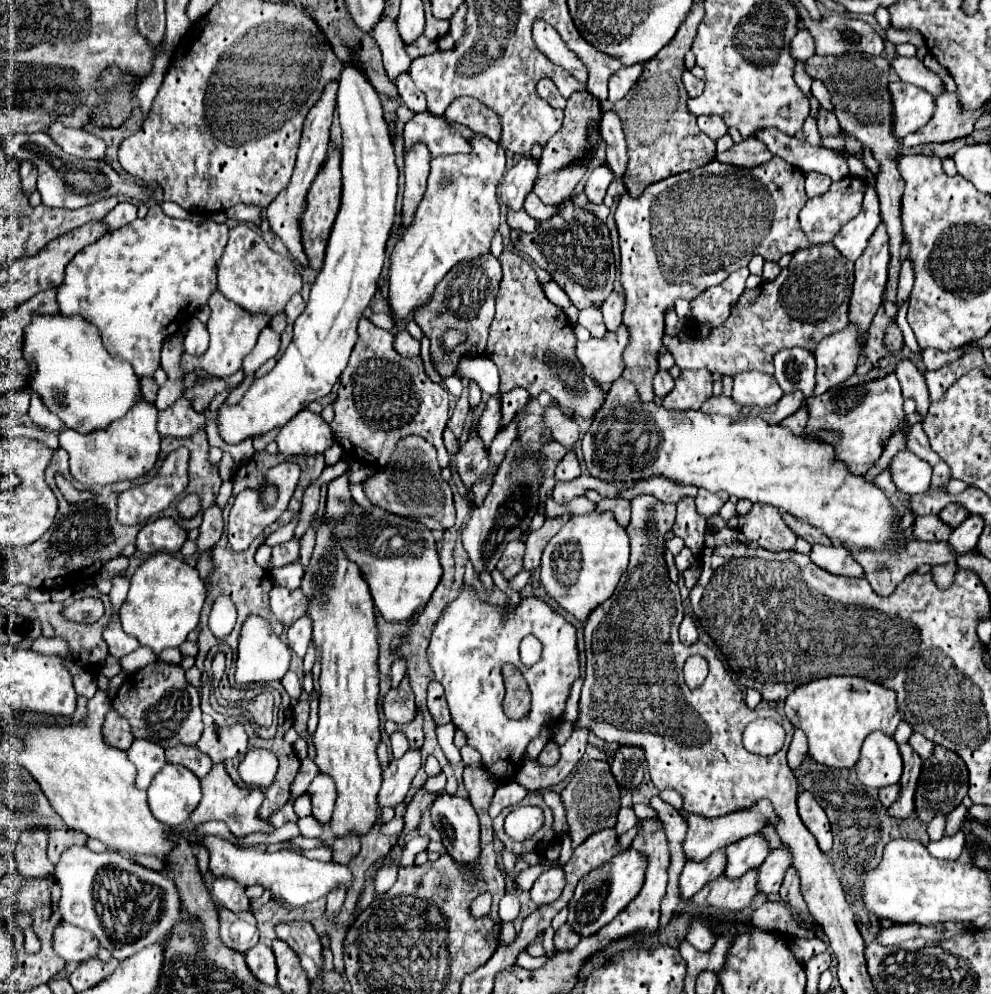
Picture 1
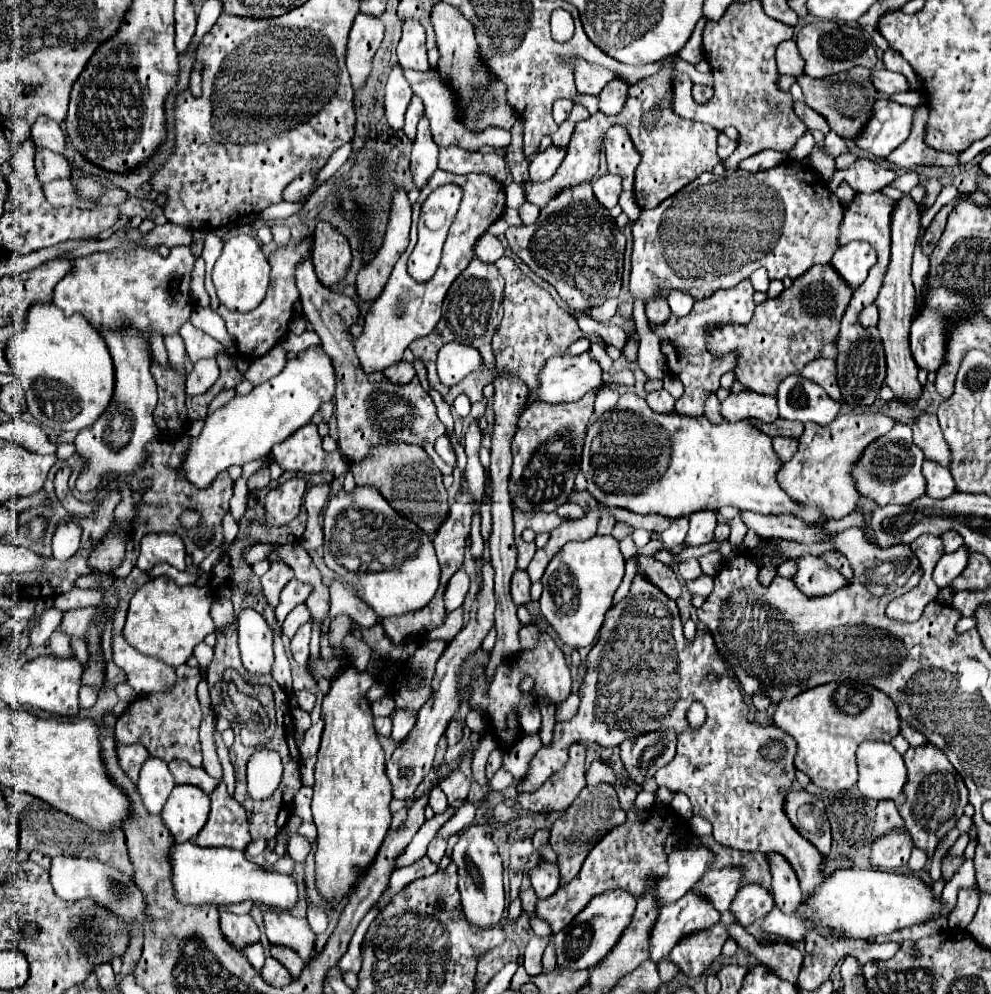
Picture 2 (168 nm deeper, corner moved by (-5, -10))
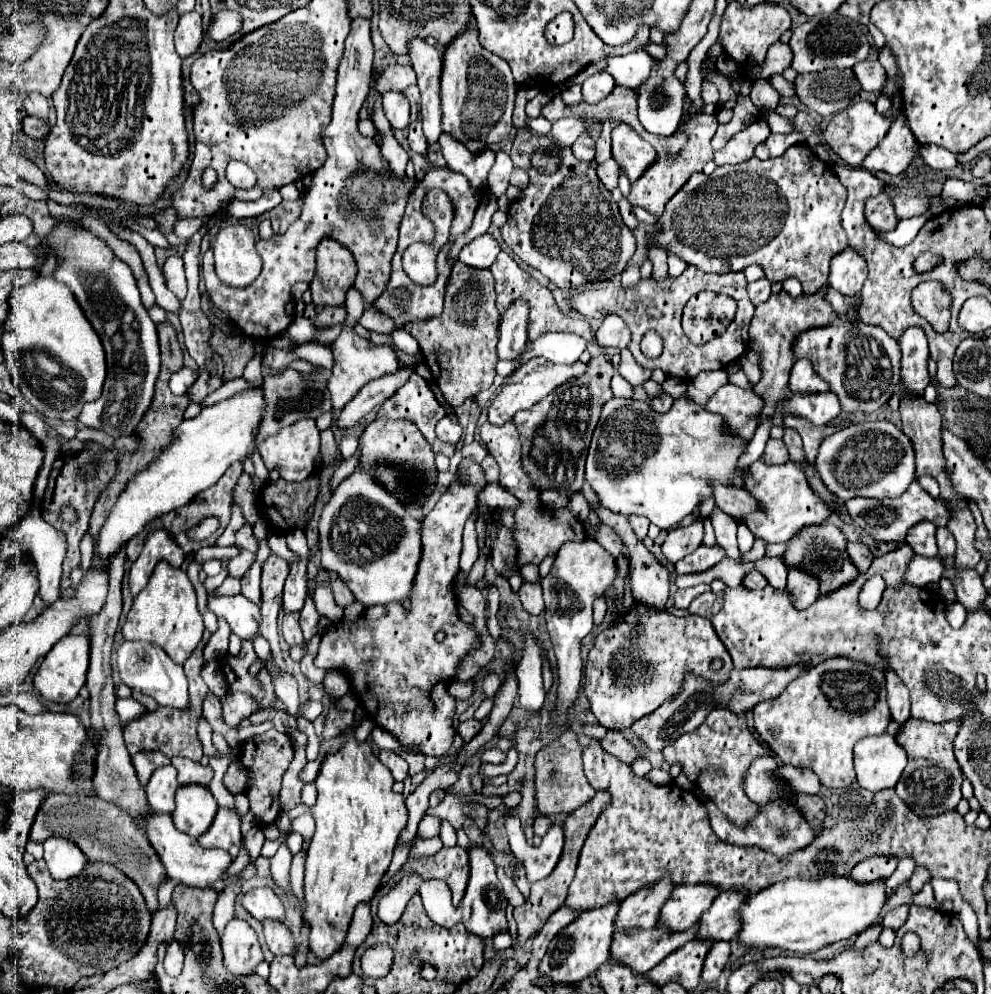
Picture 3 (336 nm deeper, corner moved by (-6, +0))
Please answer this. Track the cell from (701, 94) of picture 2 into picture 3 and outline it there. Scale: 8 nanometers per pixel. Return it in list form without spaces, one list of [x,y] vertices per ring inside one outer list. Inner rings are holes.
[[[708,80],[702,82],[702,100],[706,104],[718,104],[718,90],[714,84],[710,84]]]

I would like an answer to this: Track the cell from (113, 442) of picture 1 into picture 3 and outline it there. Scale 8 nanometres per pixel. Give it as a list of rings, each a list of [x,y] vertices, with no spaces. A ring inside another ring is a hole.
[[[58,218],[58,226],[50,234],[50,244],[56,246],[62,258],[54,272],[54,278],[64,282],[76,296],[86,318],[98,332],[108,362],[108,376],[102,396],[84,404],[78,420],[94,430],[102,430],[112,438],[134,436],[134,428],[148,412],[154,398],[154,384],[160,372],[160,350],[156,324],[150,320],[146,308],[140,302],[136,278],[126,262],[98,240],[84,226],[72,226],[70,220]],[[140,376],[140,382],[136,378]]]

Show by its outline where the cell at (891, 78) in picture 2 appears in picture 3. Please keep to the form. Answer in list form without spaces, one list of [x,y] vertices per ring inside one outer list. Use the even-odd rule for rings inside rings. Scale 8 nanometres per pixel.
[[[866,58],[864,62],[858,62],[854,66],[854,74],[862,86],[862,90],[868,92],[880,92],[886,86],[886,70],[876,58]]]

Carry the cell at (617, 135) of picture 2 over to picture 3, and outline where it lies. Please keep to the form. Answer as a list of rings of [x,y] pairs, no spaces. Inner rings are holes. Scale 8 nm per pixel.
[[[620,122],[612,130],[612,158],[620,164],[628,180],[636,182],[642,172],[656,160],[656,150],[628,124]]]

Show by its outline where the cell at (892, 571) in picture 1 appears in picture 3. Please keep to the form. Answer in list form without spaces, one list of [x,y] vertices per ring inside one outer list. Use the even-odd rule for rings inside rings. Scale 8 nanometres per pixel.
[[[714,484],[714,500],[716,506],[722,508],[726,514],[730,516],[746,516],[746,512],[754,512],[754,508],[758,508],[758,504],[754,504],[754,496],[750,496],[750,492],[746,492],[740,486],[732,486],[726,488],[722,484]]]

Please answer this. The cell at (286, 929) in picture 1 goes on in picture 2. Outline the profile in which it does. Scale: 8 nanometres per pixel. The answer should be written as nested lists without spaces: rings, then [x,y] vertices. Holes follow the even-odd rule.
[[[265,910],[263,912],[263,924],[265,924],[265,936],[271,944],[281,944],[297,950],[297,954],[307,960],[313,946],[315,946],[315,934],[307,920],[295,918],[289,912],[279,910]]]

